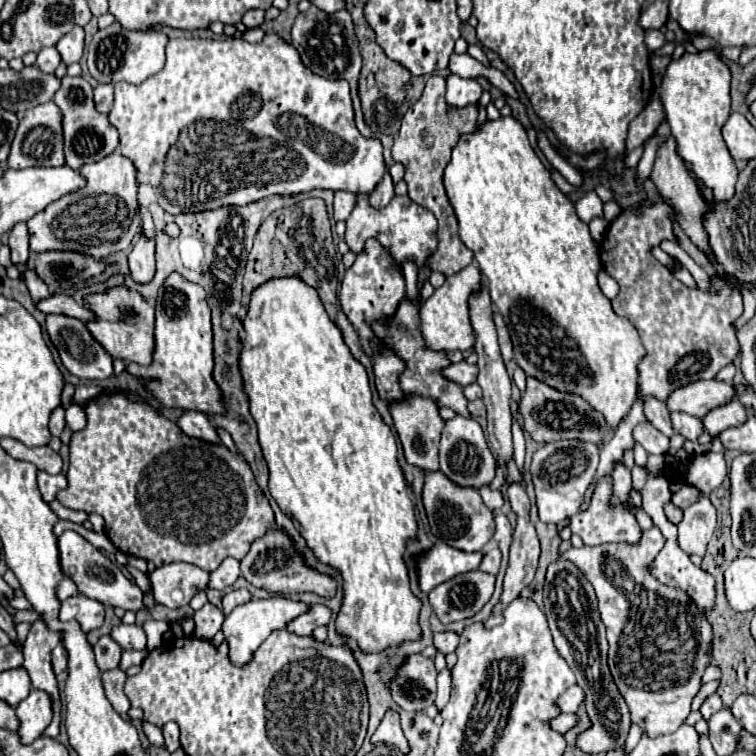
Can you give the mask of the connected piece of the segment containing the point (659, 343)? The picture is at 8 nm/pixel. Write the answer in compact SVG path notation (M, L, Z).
M646 180L644 190L650 200L656 204L646 206L642 214L632 210L624 210L608 228L606 238L600 244L600 258L604 270L620 284L618 296L612 300L612 308L618 316L628 318L646 348L646 356L640 362L640 396L632 406L630 414L620 422L612 440L600 450L600 464L594 474L592 484L588 486L584 500L580 504L580 512L590 506L590 498L600 478L610 476L626 450L634 448L632 430L636 424L646 422L644 402L648 398L658 398L662 402L668 396L688 386L696 380L712 380L724 366L728 366L740 352L740 344L736 340L734 322L742 316L742 296L734 286L726 286L720 278L712 278L712 290L690 290L680 280L676 280L664 266L650 254L652 246L658 246L664 238L674 240L672 236L672 208L656 194L656 186L652 180Z

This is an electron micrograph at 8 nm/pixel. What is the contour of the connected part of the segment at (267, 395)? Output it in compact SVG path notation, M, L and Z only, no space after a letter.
M278 278L278 280L266 282L264 286L256 288L252 294L252 300L250 300L250 310L244 320L244 332L246 332L246 338L244 338L244 350L240 354L240 370L244 376L246 392L250 396L250 412L258 426L260 446L262 446L264 458L270 468L270 482L268 482L270 494L278 502L280 510L286 512L300 526L298 532L306 540L306 546L314 552L314 556L322 564L338 570L344 580L342 606L336 616L336 632L346 640L348 638L356 640L362 652L382 652L384 648L398 646L400 642L406 642L406 640L420 640L422 630L418 624L418 614L420 614L422 602L410 590L408 568L404 562L406 544L410 540L416 540L416 534L418 534L418 526L416 526L416 518L414 518L414 504L410 500L408 484L404 480L402 468L398 464L396 438L392 436L388 424L382 420L380 412L376 410L376 406L372 402L372 390L370 390L368 374L366 374L364 366L358 360L354 360L354 356L350 354L348 346L342 340L340 328L336 328L336 324L330 322L316 290L312 290L312 286L306 286L304 282L300 282L300 278Z

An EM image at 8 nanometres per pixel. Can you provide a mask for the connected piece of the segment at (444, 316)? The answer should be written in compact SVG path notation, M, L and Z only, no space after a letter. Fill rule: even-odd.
M468 264L460 272L446 278L446 282L422 304L420 320L424 340L432 350L470 350L476 344L476 334L470 324L470 306L468 298L482 290L482 272L476 264Z

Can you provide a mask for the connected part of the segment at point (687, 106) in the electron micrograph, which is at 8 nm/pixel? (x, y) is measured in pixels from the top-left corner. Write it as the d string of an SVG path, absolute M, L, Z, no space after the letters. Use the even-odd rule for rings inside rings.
M706 50L706 52L698 52L698 54L684 54L680 60L670 62L670 66L666 68L666 74L660 82L658 96L664 102L670 132L676 138L676 152L682 158L682 162L688 164L688 170L694 174L694 180L700 182L704 188L712 190L714 204L722 204L722 202L728 202L730 198L734 198L738 168L722 138L722 126L726 124L726 120L730 116L730 70L728 70L728 66L722 62L722 58L714 50Z

